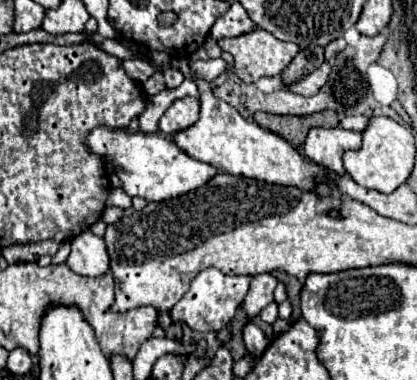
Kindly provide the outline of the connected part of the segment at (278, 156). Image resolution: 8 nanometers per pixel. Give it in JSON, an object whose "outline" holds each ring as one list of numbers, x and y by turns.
{"outline":[[172,58,168,68,178,68,184,74,184,78,188,78,188,80,192,78,200,86,198,90,200,90,202,110,200,110,198,122,172,136,172,142,178,144,178,148,182,148,182,152,186,152,194,160,200,160,204,164,210,164,210,166,214,166,222,172,234,174,234,176,246,176,246,178,254,178,254,180,262,180,262,182,270,182,270,184,282,184,282,186,298,186,298,188,310,190,310,192,316,190,318,174,326,172,322,166,308,162,284,138,260,128,256,122,248,122,246,118,242,118,238,114,236,108,230,108,230,104,226,104,224,100,218,100,214,96,212,88,208,88,210,82,200,78,192,70,188,58]]}

